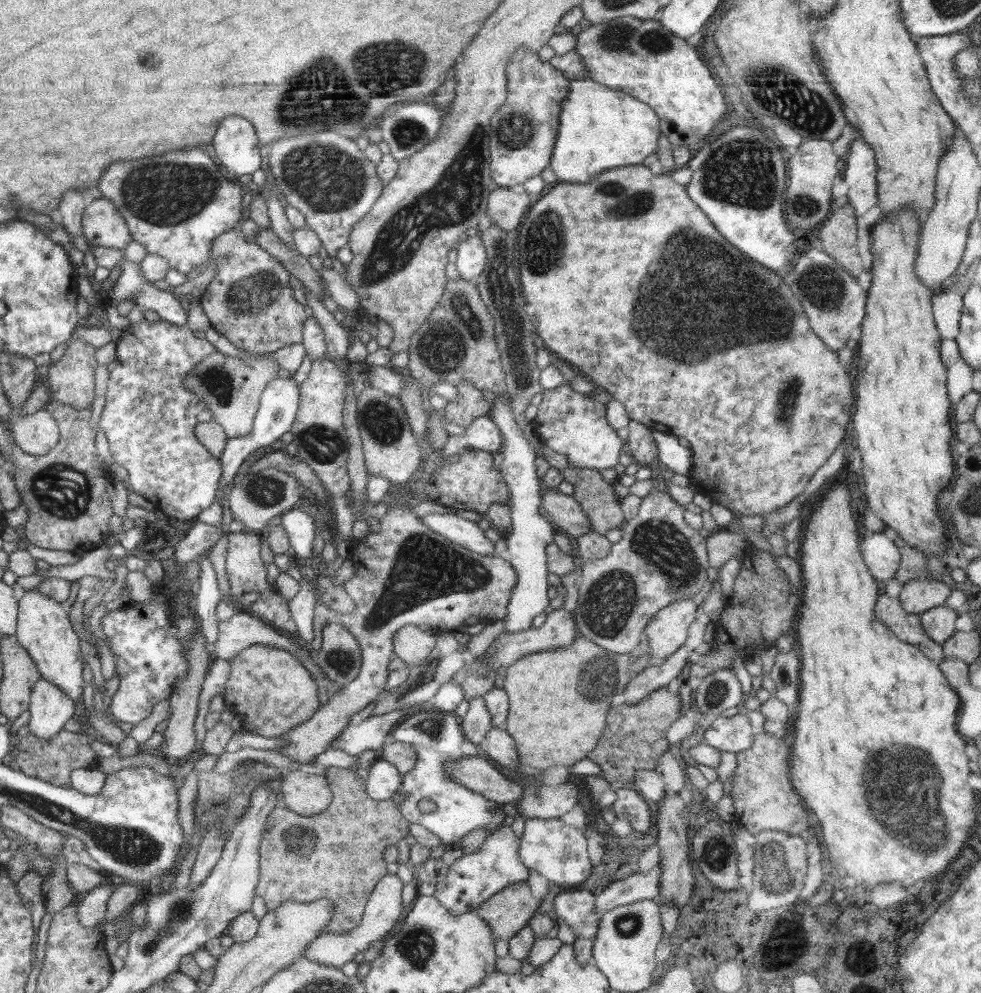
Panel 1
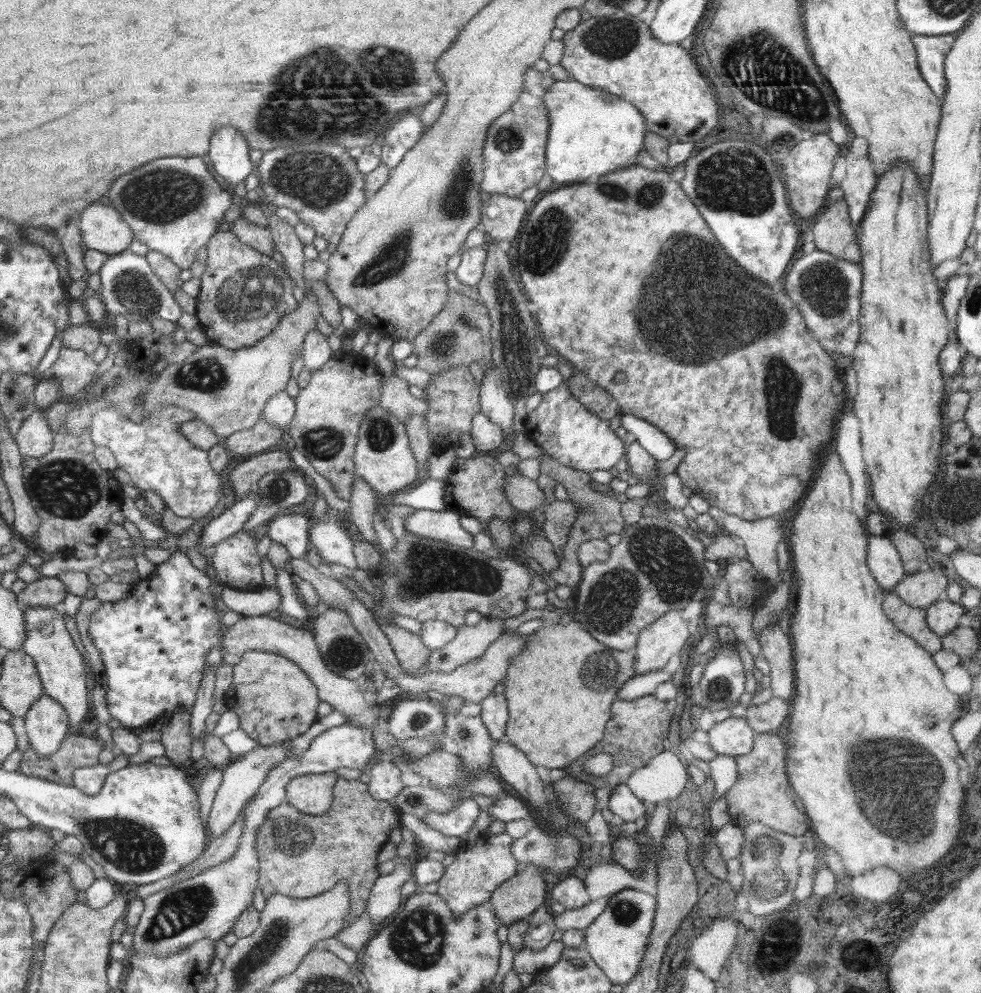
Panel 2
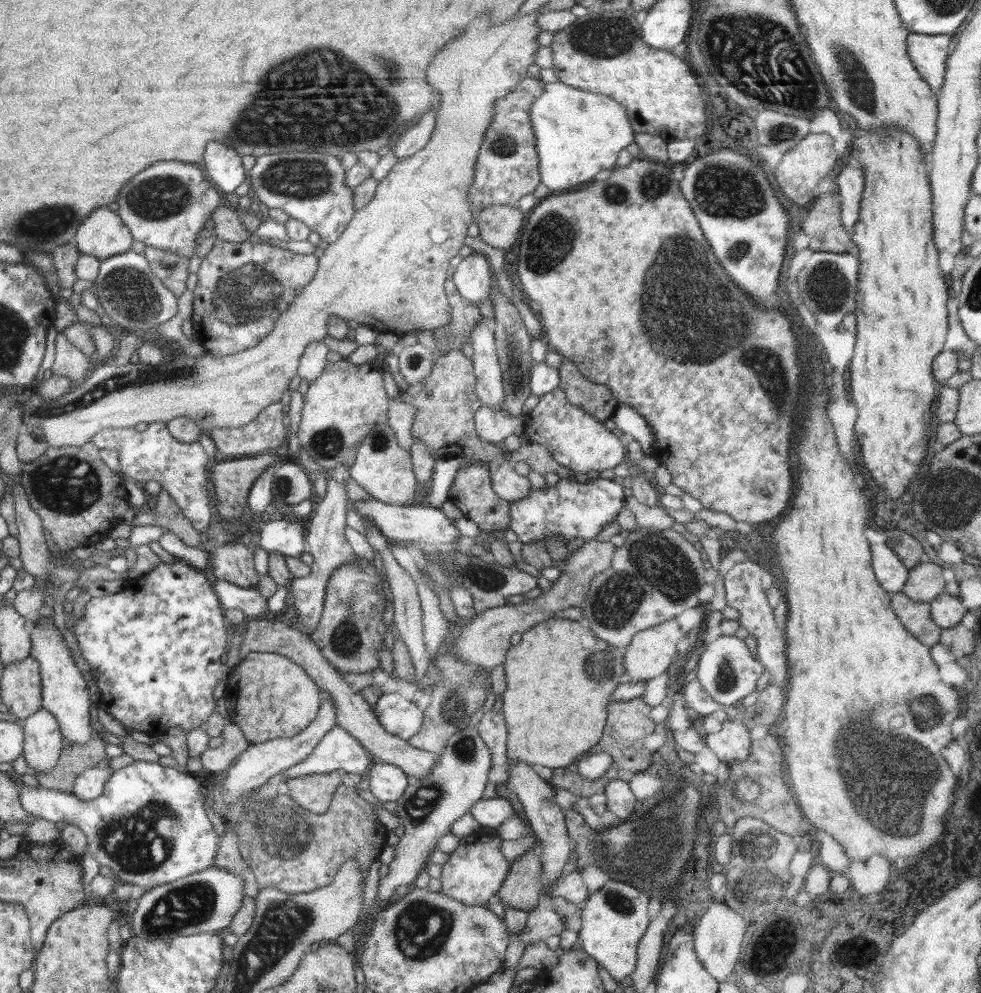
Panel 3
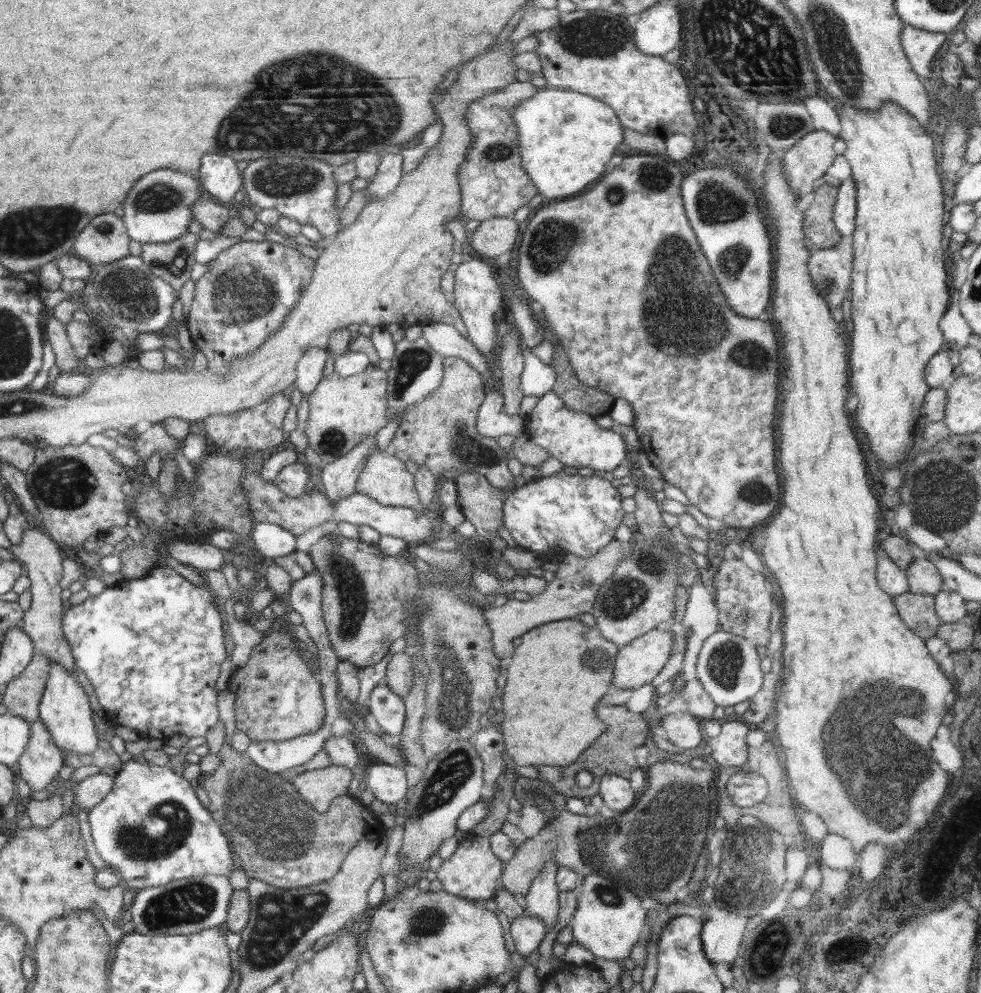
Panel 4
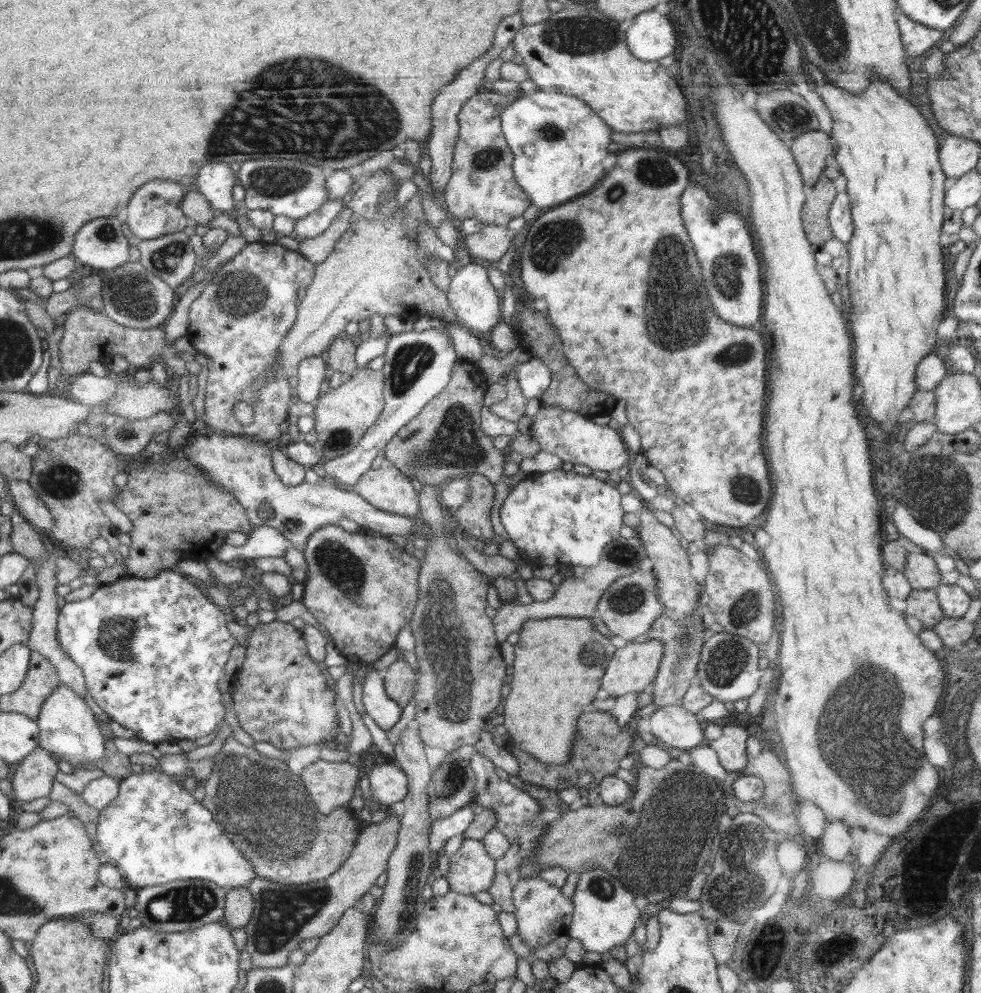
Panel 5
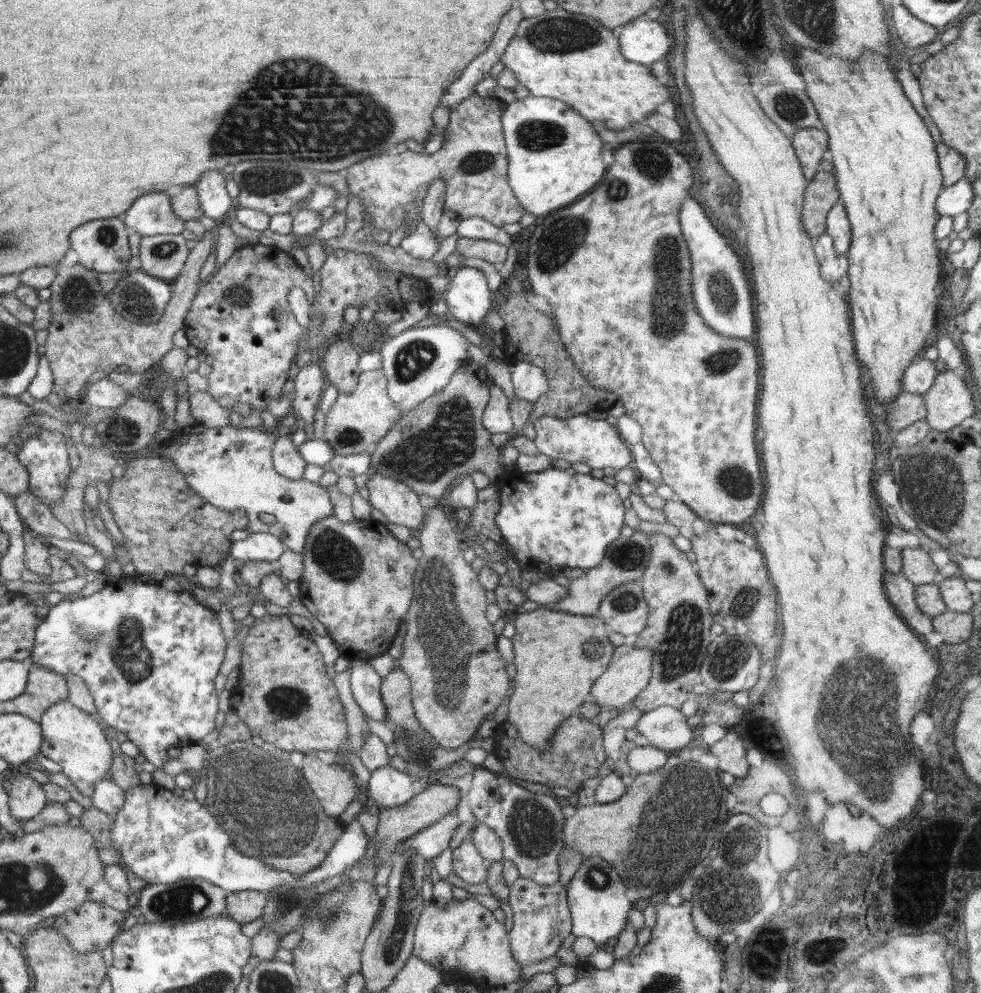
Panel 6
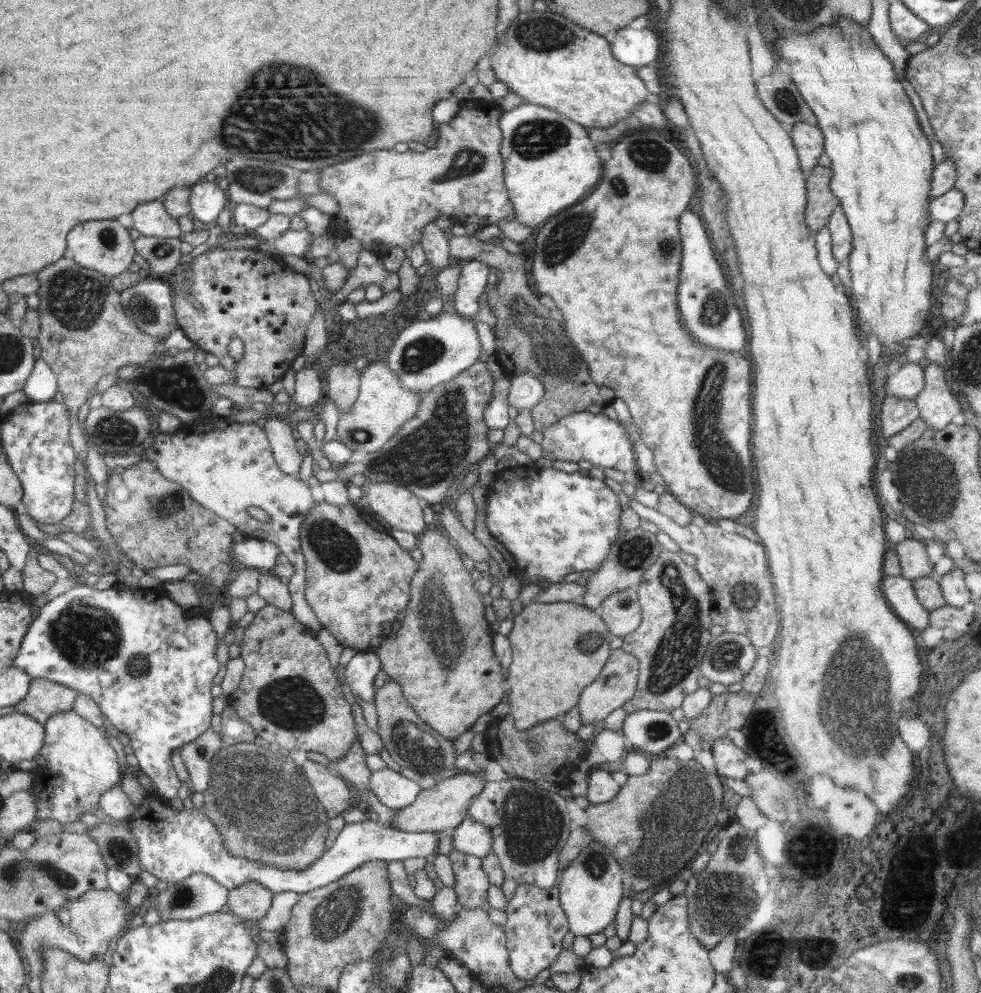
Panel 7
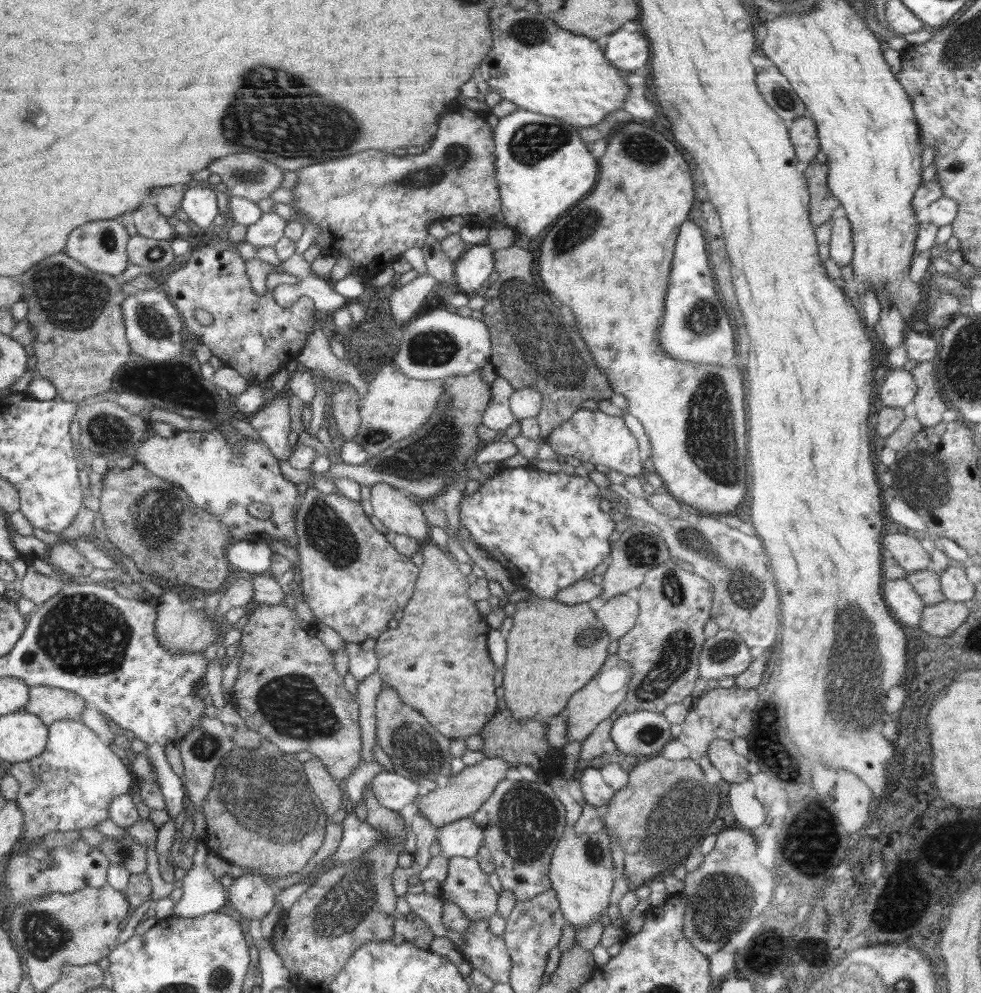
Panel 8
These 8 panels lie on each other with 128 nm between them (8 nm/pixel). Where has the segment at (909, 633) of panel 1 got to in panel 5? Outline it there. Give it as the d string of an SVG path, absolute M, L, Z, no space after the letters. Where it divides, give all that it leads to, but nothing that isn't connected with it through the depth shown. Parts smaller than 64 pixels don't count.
M913 589L905 602L904 615L917 618L925 629L932 629L939 620L945 617L935 590Z

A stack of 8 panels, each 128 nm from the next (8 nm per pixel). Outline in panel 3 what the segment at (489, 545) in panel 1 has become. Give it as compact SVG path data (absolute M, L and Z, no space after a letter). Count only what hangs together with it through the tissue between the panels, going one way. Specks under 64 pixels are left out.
M376 499L350 501L348 507L353 508L356 514L363 520L369 520L375 527L387 536L391 542L404 544L405 542L418 542L428 544L443 544L452 547L458 540L460 532L452 523L452 519L446 517L441 509L426 507L420 504L400 505L385 503Z

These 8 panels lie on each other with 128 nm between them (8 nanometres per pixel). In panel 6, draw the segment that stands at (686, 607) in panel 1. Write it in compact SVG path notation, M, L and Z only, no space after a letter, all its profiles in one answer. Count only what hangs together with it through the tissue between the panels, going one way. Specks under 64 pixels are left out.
M630 641L615 647L607 669L594 681L589 699L602 708L609 706L621 709L629 705L649 683L652 674L652 655L649 648L638 648Z

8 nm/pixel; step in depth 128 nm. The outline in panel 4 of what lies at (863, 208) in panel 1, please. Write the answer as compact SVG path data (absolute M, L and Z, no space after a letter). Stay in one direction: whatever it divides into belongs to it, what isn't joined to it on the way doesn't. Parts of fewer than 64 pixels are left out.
M852 177L837 183L838 194L833 208L833 221L842 238L849 241L855 231L857 213L856 183Z

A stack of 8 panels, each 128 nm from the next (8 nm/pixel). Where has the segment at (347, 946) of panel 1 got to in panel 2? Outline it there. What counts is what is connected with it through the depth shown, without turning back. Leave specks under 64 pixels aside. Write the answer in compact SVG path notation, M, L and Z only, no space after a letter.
M419 857L403 859L405 863L396 864L392 873L380 875L375 881L367 902L367 913L374 926L386 922L400 908L402 887L413 876L412 868Z

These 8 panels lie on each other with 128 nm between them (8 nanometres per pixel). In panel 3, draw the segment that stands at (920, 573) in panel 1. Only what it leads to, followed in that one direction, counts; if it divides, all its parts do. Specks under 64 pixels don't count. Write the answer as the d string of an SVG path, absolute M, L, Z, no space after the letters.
M887 530L886 536L885 543L906 568L914 568L918 563L925 563L928 560L921 538L914 538L914 534L904 530L890 530L890 532Z

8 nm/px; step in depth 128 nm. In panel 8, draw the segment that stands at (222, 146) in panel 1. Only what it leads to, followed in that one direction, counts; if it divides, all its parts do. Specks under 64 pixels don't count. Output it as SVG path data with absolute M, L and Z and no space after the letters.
M199 184L196 187L189 185L181 198L180 207L186 212L189 220L202 229L202 235L211 235L212 221L219 213L215 191Z

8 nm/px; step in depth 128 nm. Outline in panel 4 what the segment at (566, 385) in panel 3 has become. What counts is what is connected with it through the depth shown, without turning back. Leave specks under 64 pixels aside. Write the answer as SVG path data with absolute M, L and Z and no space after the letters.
M554 342L553 350L549 365L555 370L555 383L551 390L560 396L562 403L568 409L590 414L593 418L608 414L616 399L607 392L584 384L576 376L558 342Z

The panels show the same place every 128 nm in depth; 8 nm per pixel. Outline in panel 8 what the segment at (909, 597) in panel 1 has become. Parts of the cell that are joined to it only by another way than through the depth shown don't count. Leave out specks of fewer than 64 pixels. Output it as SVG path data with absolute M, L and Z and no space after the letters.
M886 531L881 546L888 550L897 563L907 572L927 569L932 562L931 556L924 550L921 536L914 533L889 533Z

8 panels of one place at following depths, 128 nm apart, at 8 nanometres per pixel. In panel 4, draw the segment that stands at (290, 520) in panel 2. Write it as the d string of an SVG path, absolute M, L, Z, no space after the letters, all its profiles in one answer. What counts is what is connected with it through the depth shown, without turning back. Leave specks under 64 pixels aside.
M254 521L252 538L256 543L256 553L267 560L278 556L291 556L296 552L296 536L281 526L267 522Z

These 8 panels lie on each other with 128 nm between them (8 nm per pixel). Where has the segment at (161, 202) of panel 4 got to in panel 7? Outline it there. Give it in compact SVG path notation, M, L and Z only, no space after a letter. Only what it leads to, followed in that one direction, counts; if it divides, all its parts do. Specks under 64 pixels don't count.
M160 199L138 204L131 214L133 228L141 235L176 238L183 233L177 219L165 211Z

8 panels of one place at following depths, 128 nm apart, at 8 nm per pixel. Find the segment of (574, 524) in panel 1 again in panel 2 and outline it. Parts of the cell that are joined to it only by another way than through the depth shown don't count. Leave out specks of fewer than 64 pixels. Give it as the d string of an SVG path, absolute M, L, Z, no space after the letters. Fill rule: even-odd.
M507 475L505 480L505 497L517 513L527 513L544 504L544 495L537 481L525 475ZM554 499L545 513L545 536L557 549L562 548L569 538L569 532L578 516L578 510L569 499Z

